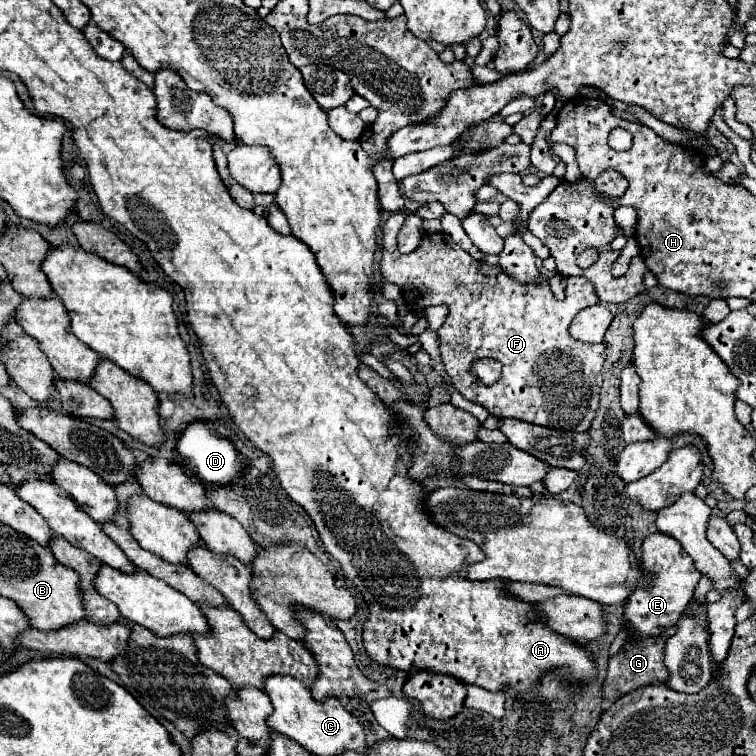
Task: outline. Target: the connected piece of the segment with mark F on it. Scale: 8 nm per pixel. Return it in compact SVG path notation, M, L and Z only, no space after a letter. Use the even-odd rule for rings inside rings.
M401 211L399 215L391 215L387 219L387 223L383 225L383 259L381 259L381 273L383 277L389 281L389 283L395 283L403 289L403 299L405 303L415 311L415 309L425 309L429 305L435 305L435 303L445 303L449 307L449 315L445 319L445 323L439 327L439 339L441 339L441 359L443 359L443 365L445 365L445 371L447 375L451 377L453 381L453 387L469 401L473 403L479 403L483 405L493 417L497 419L505 419L505 417L511 417L511 419L519 419L519 421L527 421L527 423L535 423L535 425L543 425L543 427L553 427L553 429L565 429L565 431L587 431L591 427L591 421L599 409L599 399L601 399L601 383L603 383L603 377L601 377L601 365L605 361L605 345L603 343L595 343L595 345L587 345L587 343L581 343L581 341L573 341L573 337L569 335L569 323L573 321L573 317L589 307L589 305L595 305L599 303L599 297L591 285L591 281L587 277L569 277L567 279L567 287L565 287L565 299L557 299L547 283L547 277L541 275L535 283L519 283L515 281L513 277L509 277L509 273L501 267L501 265L489 265L485 261L475 261L469 253L465 253L463 249L459 249L459 245L455 245L451 241L451 237L443 235L443 243L431 243L431 233L423 233L423 239L419 243L419 247L409 253L409 255L401 255L397 251L397 233L401 231L403 227L403 221L407 219L409 213ZM481 357L493 357L497 361L501 361L503 365L503 371L501 371L501 377L497 383L493 383L491 387L485 387L485 389L471 389L471 375L469 375L469 365L471 361L475 359L481 359Z

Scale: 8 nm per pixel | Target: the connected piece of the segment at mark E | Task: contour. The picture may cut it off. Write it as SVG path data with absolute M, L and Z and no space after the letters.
M661 531L651 533L643 541L643 565L647 565L643 569L653 577L647 585L639 585L639 589L627 599L625 623L637 633L637 637L657 637L663 627L673 627L677 623L693 597L701 573L695 569L691 557L683 553L681 543Z

